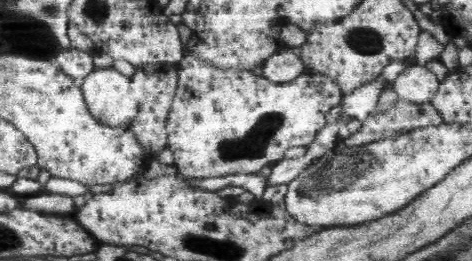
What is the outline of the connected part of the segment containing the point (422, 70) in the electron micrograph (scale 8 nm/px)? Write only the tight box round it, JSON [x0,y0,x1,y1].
[392,64,439,104]

